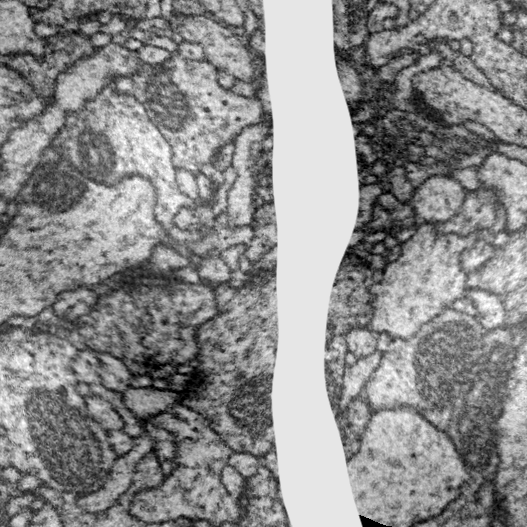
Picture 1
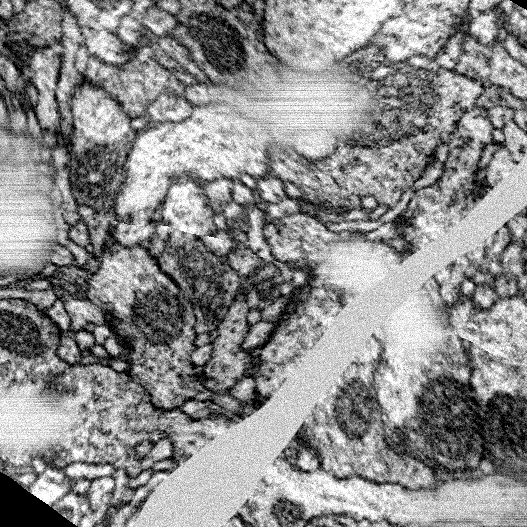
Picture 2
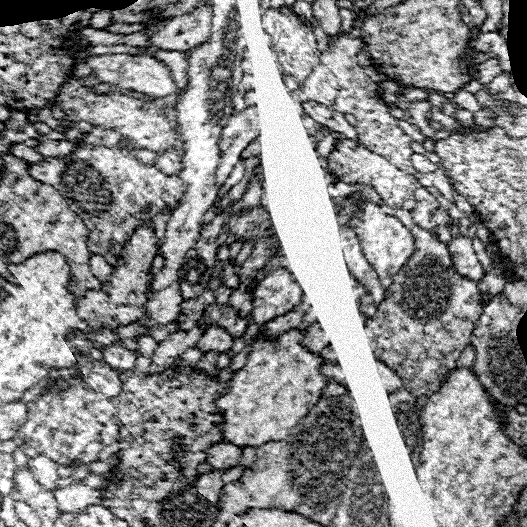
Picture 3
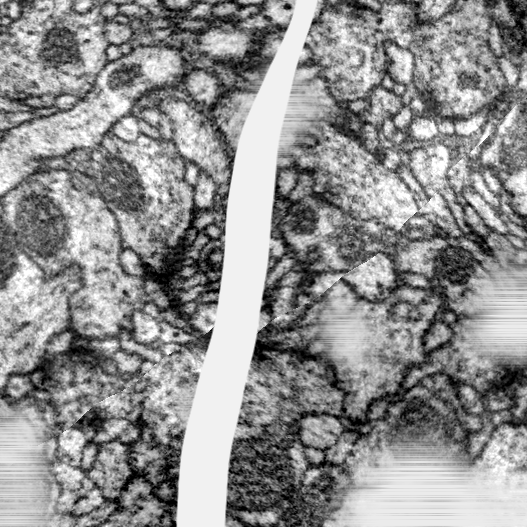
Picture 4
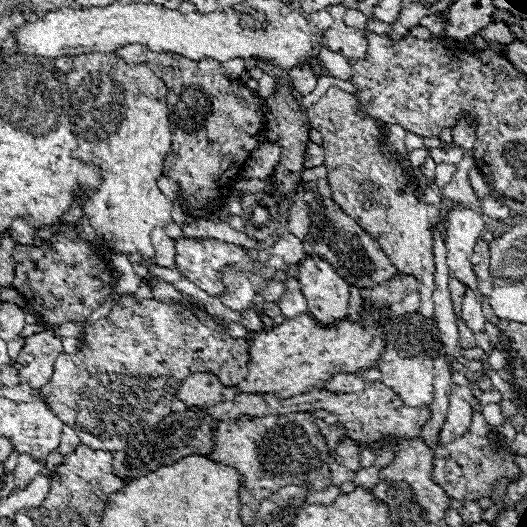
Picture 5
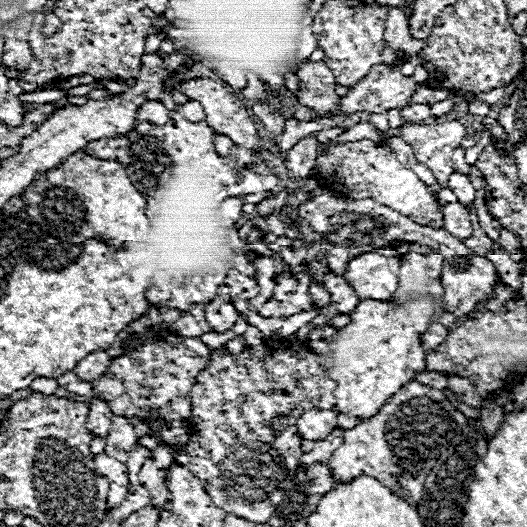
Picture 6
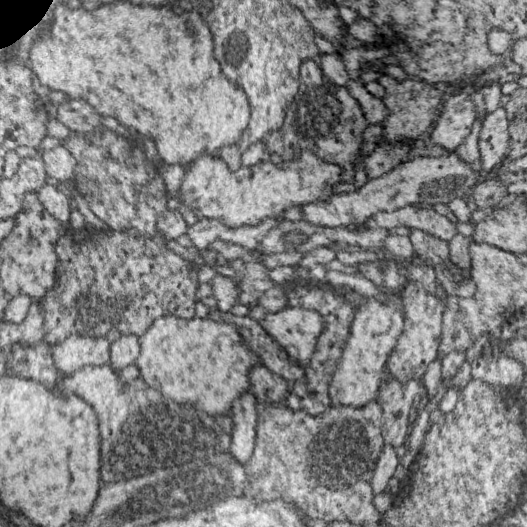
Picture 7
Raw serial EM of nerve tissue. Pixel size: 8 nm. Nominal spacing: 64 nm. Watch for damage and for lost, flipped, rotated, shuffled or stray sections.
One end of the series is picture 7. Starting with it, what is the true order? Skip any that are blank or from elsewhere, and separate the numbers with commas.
7, 3, 1, 6, 4, 5, 2

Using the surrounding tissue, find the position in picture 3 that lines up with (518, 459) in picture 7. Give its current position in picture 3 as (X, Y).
(518, 136)

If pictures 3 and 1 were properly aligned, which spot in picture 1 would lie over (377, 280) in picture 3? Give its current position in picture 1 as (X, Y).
(505, 212)

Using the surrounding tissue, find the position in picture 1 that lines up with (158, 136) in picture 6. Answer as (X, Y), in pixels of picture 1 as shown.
(169, 79)

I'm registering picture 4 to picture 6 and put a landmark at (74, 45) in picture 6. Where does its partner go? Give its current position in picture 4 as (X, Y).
(30, 64)

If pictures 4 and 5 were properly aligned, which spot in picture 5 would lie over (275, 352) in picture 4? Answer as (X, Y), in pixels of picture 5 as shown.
(207, 314)

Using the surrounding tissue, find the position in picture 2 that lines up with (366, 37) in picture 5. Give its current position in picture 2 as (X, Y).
(126, 457)

